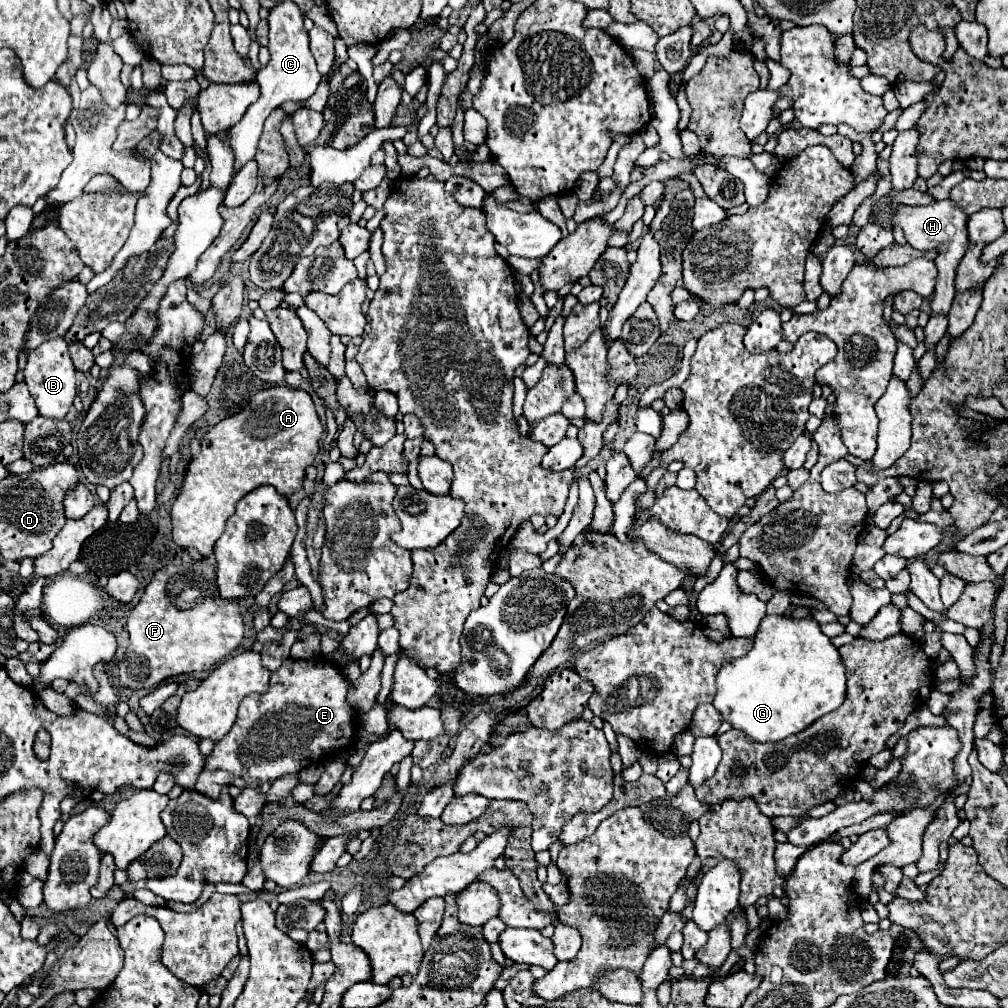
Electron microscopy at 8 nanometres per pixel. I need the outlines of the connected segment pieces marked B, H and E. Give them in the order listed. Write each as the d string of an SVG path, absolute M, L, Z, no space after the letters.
M64 336L46 340L38 348L28 354L28 364L24 368L26 386L30 394L36 400L38 412L46 418L64 418L76 398L76 368L72 364L70 352L68 352L68 340Z
M940 200L932 202L928 206L906 206L898 204L896 210L890 214L890 222L894 226L900 226L904 230L904 236L908 244L916 250L936 250L940 254L940 264L938 268L938 278L936 278L936 290L934 290L934 300L932 300L932 312L948 312L950 304L954 300L954 278L956 278L956 268L960 260L966 254L968 248L968 234L966 234L966 214L956 208L950 200Z
M316 656L310 660L286 660L276 672L272 672L270 678L270 690L266 694L250 694L242 700L238 708L238 720L234 722L232 730L216 742L212 754L206 758L204 770L198 776L196 790L208 798L216 798L220 792L220 784L216 782L216 776L244 776L250 780L276 780L282 774L300 772L306 764L316 762L320 758L330 756L334 750L350 748L352 738L356 734L354 730L354 710L346 702L346 692L350 684L342 676L342 672L328 662L324 656Z

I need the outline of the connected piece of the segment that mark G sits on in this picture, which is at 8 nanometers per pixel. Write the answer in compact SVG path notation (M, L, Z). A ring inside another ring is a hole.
M766 616L754 636L754 648L746 656L730 660L718 670L716 696L712 704L720 710L722 718L732 724L732 728L742 730L748 738L756 742L776 742L806 730L820 716L840 708L846 698L846 682L846 668L838 648L820 632L820 624L812 616L800 620Z

